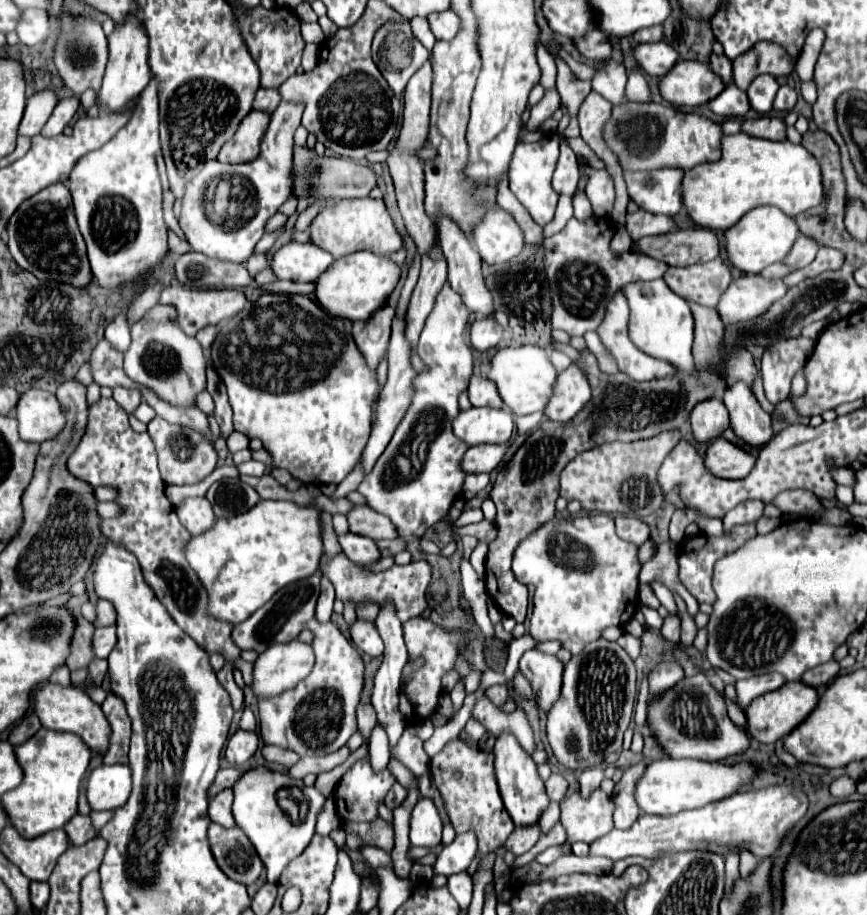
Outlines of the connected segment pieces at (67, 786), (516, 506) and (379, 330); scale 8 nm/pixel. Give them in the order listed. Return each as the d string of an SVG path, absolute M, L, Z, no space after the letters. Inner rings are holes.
M41 728L33 738L15 748L15 758L23 768L23 782L19 788L1 796L15 830L23 838L37 838L47 830L63 828L77 814L79 784L93 758L91 750L75 734Z
M583 350L575 364L591 384L591 400L567 424L543 420L537 430L517 448L517 458L513 454L513 458L501 468L491 490L491 500L497 506L495 522L499 528L499 536L489 544L485 562L485 586L495 604L517 622L523 622L527 614L527 586L521 584L511 570L513 552L521 540L555 518L555 500L559 498L559 474L563 466L577 454L601 446L603 442L631 442L639 438L651 438L663 430L683 430L695 404L725 390L723 378L711 370L697 372L697 376L631 382L625 374L601 372L593 352L589 350Z
M385 304L369 320L353 322L351 336L357 344L357 350L363 354L367 366L371 366L371 370L377 370L379 362L387 354L393 316L395 316L395 308Z

